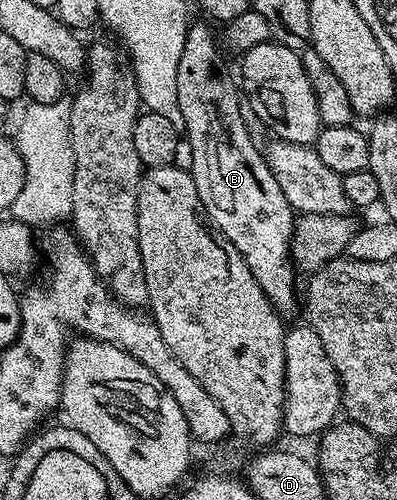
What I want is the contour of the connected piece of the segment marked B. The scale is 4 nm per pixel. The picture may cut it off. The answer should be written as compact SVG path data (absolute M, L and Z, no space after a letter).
M192 23L184 38L183 53L176 72L176 92L179 96L179 112L183 112L184 137L189 137L189 162L199 188L199 200L208 212L215 227L227 236L244 257L256 282L268 300L279 312L286 312L295 304L295 276L297 272L290 255L295 211L287 202L283 190L273 176L262 151L253 145L243 122L241 96L236 79L231 74L216 46L209 27Z

